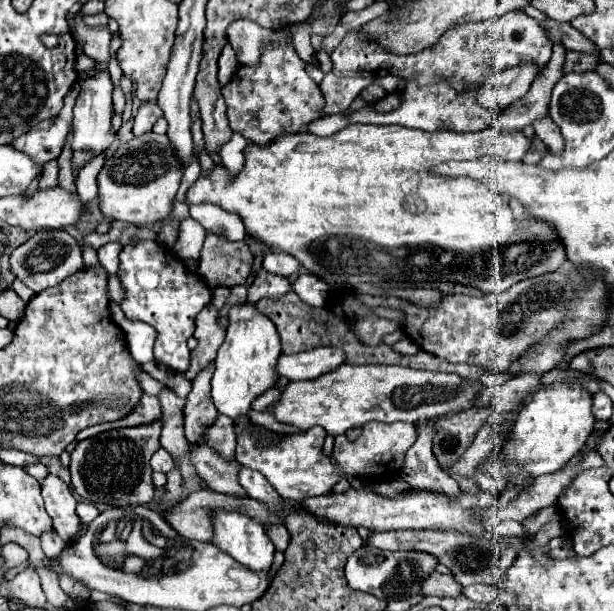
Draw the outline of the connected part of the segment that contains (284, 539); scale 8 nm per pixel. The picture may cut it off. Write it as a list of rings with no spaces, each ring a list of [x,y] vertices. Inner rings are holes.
[[[270,526],[266,534],[270,536],[270,540],[272,540],[272,544],[276,546],[276,550],[286,550],[286,548],[288,548],[288,544],[290,544],[290,534],[288,534],[286,526],[278,526],[278,528],[276,528],[276,526]]]

